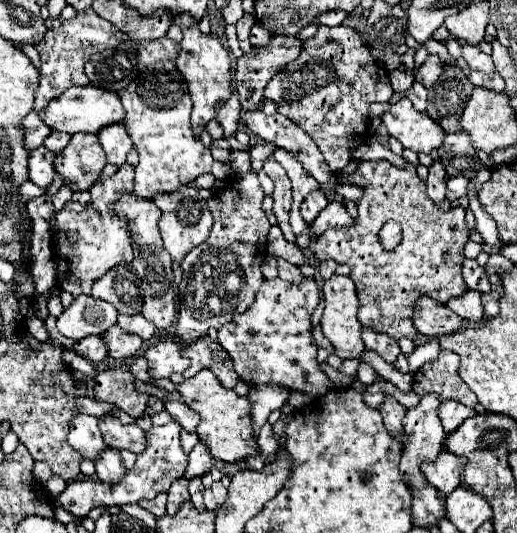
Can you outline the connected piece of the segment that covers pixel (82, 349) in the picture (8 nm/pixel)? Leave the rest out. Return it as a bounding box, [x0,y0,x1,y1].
[72,335,106,363]

